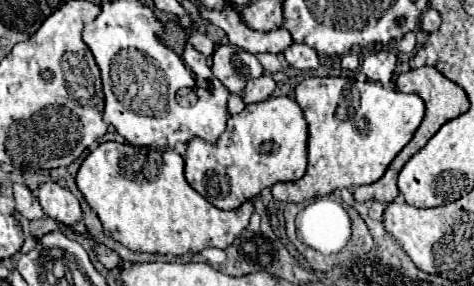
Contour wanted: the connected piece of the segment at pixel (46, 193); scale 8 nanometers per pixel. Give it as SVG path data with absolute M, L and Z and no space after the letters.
M45 182L39 186L37 194L43 212L61 222L63 226L73 226L81 220L81 206L79 200L61 184L57 182Z

